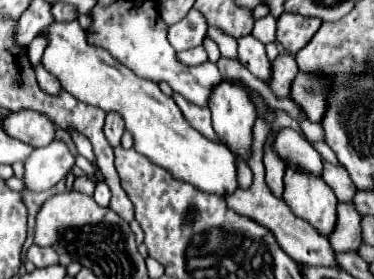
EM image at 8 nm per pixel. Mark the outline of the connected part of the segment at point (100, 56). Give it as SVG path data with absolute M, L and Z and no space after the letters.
M77 20L53 22L43 34L47 40L41 64L53 74L65 92L77 100L97 106L103 112L117 112L125 120L125 130L133 136L137 152L147 156L153 164L171 172L177 180L191 182L199 190L209 190L221 196L229 196L237 190L235 158L221 144L203 138L193 126L189 126L173 102L151 80L143 80L129 72L121 62L117 64L109 52L87 44L87 34Z

